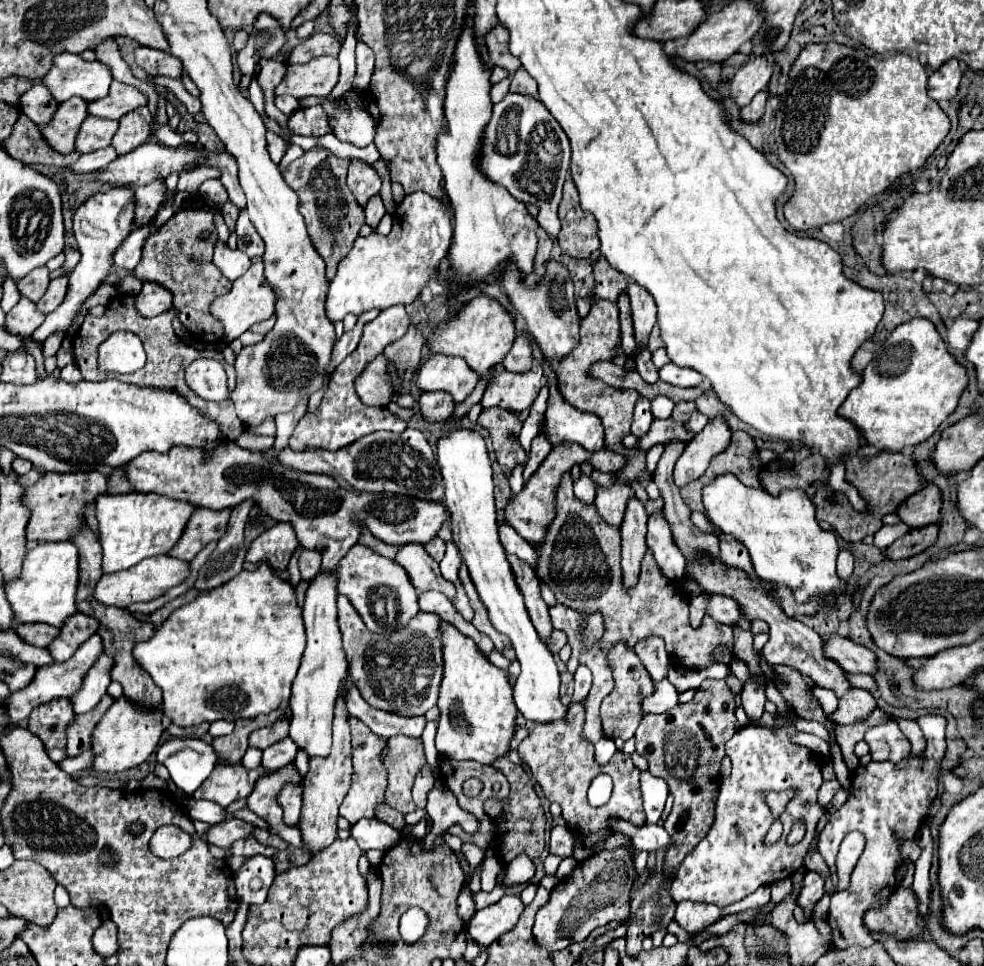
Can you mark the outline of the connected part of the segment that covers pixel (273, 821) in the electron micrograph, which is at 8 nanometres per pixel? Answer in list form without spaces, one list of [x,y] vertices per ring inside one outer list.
[[[292,763],[288,767],[278,769],[276,773],[268,775],[268,777],[262,777],[256,783],[254,791],[248,795],[248,807],[250,807],[250,811],[254,811],[258,817],[262,817],[268,823],[268,831],[272,835],[278,835],[289,846],[301,849],[303,844],[301,844],[302,837],[300,830],[290,830],[290,827],[287,827],[286,823],[282,820],[283,810],[276,803],[278,791],[288,781],[298,783],[298,785],[302,783],[302,777],[298,775],[298,771],[296,771],[296,767]]]

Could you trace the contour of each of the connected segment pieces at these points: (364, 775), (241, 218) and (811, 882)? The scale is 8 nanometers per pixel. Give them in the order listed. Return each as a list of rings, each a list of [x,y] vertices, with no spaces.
[[[348,715],[350,721],[350,731],[352,731],[352,763],[354,763],[354,773],[352,773],[352,785],[348,795],[344,797],[340,805],[340,817],[350,821],[350,825],[358,823],[362,817],[372,817],[378,803],[384,801],[384,791],[386,791],[386,767],[380,761],[382,749],[384,749],[384,737],[376,735],[366,727],[360,719]]]
[[[241,210],[236,222],[236,231],[238,240],[237,248],[244,251],[248,257],[256,257],[264,253],[264,241],[252,223],[248,220],[248,213],[246,210]]]
[[[808,871],[804,877],[804,887],[802,893],[798,897],[798,907],[802,907],[804,911],[804,923],[812,921],[812,913],[816,903],[822,899],[824,895],[824,879],[820,873],[816,871]]]

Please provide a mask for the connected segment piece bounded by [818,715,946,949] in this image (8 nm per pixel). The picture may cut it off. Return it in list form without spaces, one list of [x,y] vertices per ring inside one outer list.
[[[922,715],[916,721],[924,733],[926,749],[920,755],[908,755],[906,759],[902,759],[902,763],[896,765],[890,761],[870,761],[868,765],[856,767],[850,775],[852,793],[848,801],[836,813],[830,815],[826,827],[822,829],[818,851],[830,867],[830,877],[834,885],[838,883],[836,855],[842,839],[850,831],[860,831],[866,835],[866,849],[852,873],[850,887],[846,891],[836,891],[830,899],[828,925],[832,927],[832,949],[846,949],[852,945],[870,947],[874,943],[866,931],[868,927],[864,925],[862,915],[866,909],[878,905],[878,901],[886,903],[886,899],[898,887],[896,871],[898,863],[902,861],[898,837],[916,839],[916,833],[926,821],[930,805],[936,799],[936,777],[940,773],[940,761],[946,753],[946,719],[942,715]]]

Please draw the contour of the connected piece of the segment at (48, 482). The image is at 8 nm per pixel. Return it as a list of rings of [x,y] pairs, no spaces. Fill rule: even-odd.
[[[40,469],[42,477],[24,489],[22,503],[30,509],[30,519],[26,525],[28,541],[66,541],[72,539],[82,527],[84,505],[94,503],[98,495],[106,495],[106,477],[98,471],[78,471],[78,473],[52,473]]]

